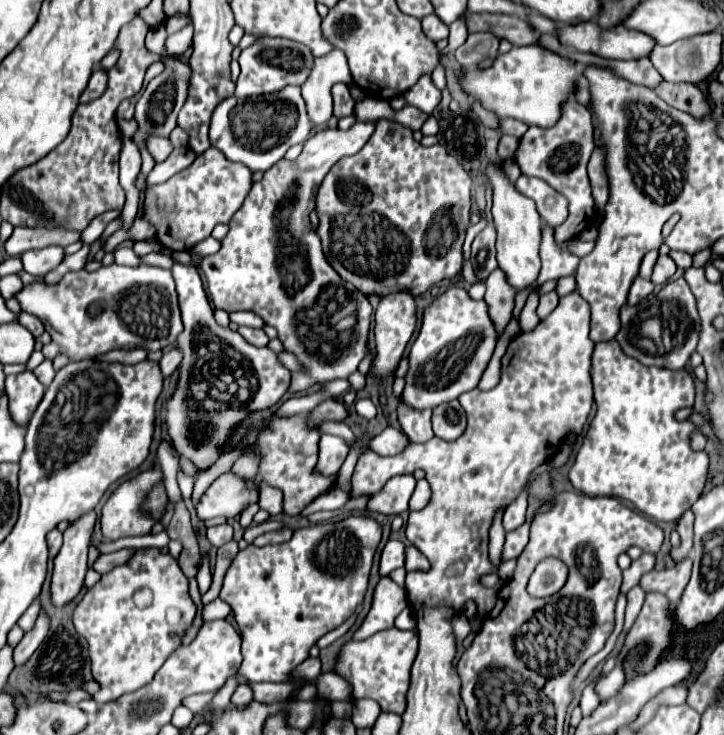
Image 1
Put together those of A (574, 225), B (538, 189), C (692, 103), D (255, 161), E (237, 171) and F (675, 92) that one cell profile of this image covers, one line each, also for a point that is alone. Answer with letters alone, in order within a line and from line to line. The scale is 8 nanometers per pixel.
A
B
C F
D
E

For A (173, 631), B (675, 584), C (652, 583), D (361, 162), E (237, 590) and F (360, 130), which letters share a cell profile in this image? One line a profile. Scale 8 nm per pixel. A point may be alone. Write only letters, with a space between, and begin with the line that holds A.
A
B C
D
E
F

